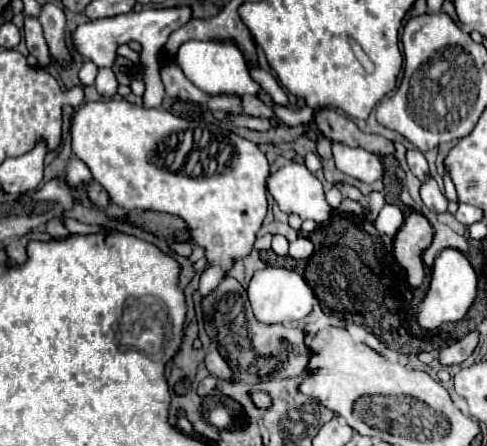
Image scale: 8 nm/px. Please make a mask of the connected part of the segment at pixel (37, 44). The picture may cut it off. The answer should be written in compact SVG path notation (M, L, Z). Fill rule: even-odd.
M25 16L25 42L29 52L37 58L41 68L51 64L51 56L44 39L43 28L35 16Z

